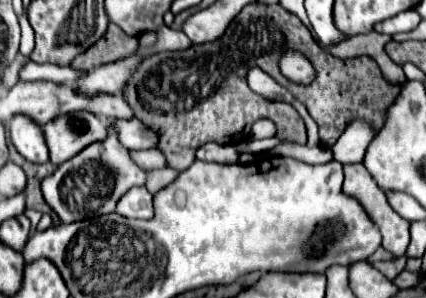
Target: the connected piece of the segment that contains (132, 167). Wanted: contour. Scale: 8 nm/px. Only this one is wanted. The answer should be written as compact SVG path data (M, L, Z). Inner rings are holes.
M110 128L108 140L84 148L80 154L60 164L54 174L46 176L42 180L42 194L46 204L58 214L60 222L72 224L76 220L114 212L120 196L124 196L132 186L144 186L144 182L146 172L130 160L128 148L118 142L116 132Z

